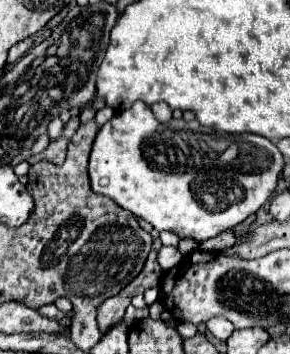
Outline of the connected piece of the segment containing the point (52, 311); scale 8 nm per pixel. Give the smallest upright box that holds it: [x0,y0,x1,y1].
[39,305,73,321]

